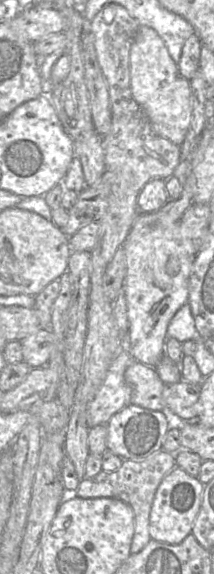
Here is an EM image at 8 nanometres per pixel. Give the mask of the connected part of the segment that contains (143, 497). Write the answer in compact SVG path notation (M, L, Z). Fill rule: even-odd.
M160 450L145 459L125 459L119 469L113 472L101 471L92 478L80 481L76 491L81 498L115 498L130 505L134 511L134 536L131 553L140 552L151 540L149 534L150 511L156 491L163 478L176 466L175 454Z

